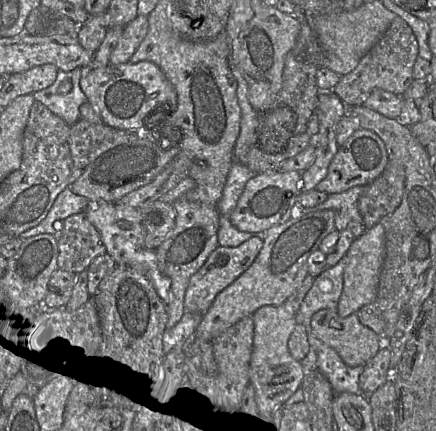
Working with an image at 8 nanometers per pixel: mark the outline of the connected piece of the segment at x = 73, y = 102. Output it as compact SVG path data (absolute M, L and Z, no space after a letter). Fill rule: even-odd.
M81 68L69 72L58 69L54 83L32 94L35 101L44 104L52 113L61 117L68 125L73 125L80 118L80 107L87 101L87 97L80 87ZM71 80L72 90L68 94L58 93L60 84Z

